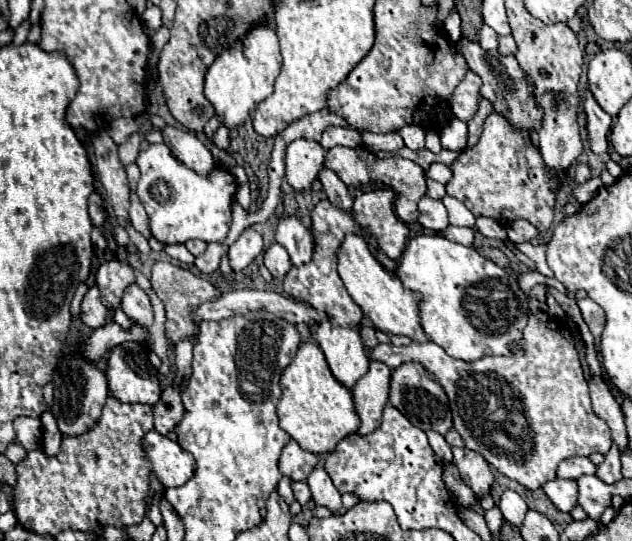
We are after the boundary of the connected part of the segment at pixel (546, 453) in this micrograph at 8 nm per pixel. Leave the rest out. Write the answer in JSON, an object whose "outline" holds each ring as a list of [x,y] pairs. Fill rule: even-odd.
{"outline":[[[535,315],[529,317],[529,323],[523,331],[523,347],[519,347],[509,357],[481,357],[477,361],[461,361],[455,357],[449,357],[439,345],[433,341],[427,343],[411,343],[409,347],[395,347],[395,345],[377,345],[369,359],[377,359],[391,369],[397,369],[401,363],[419,361],[429,373],[435,375],[435,379],[441,383],[449,397],[449,407],[453,413],[453,427],[459,431],[459,435],[465,441],[465,447],[471,451],[477,451],[483,455],[483,459],[495,467],[499,473],[507,475],[509,479],[519,481],[527,489],[539,489],[547,481],[555,477],[557,465],[567,457],[577,455],[591,455],[591,453],[607,453],[613,445],[611,431],[603,419],[597,419],[597,415],[591,409],[591,397],[589,397],[589,385],[583,377],[581,359],[573,345],[569,329],[557,327],[553,329],[549,323],[539,321]],[[491,429],[501,431],[517,441],[519,451],[491,451]]]}

